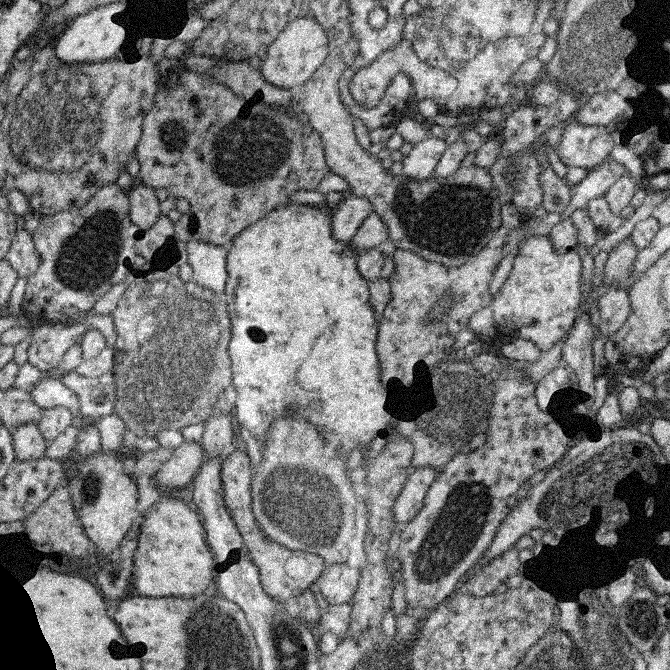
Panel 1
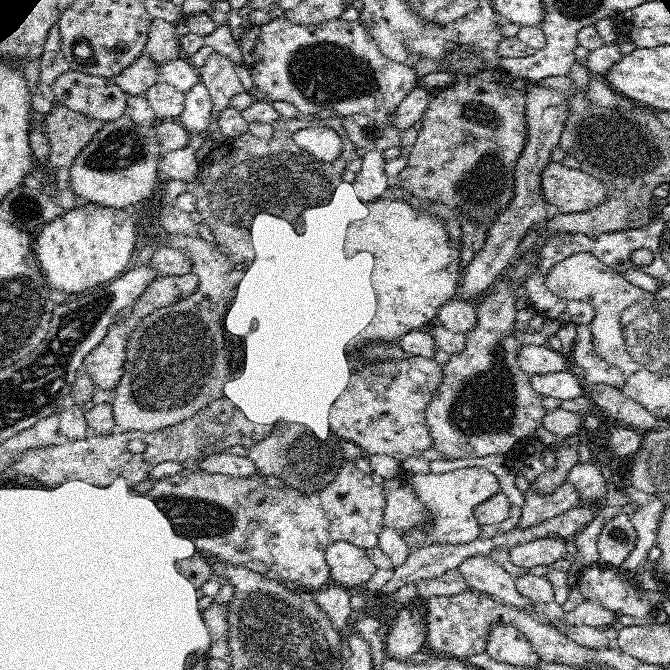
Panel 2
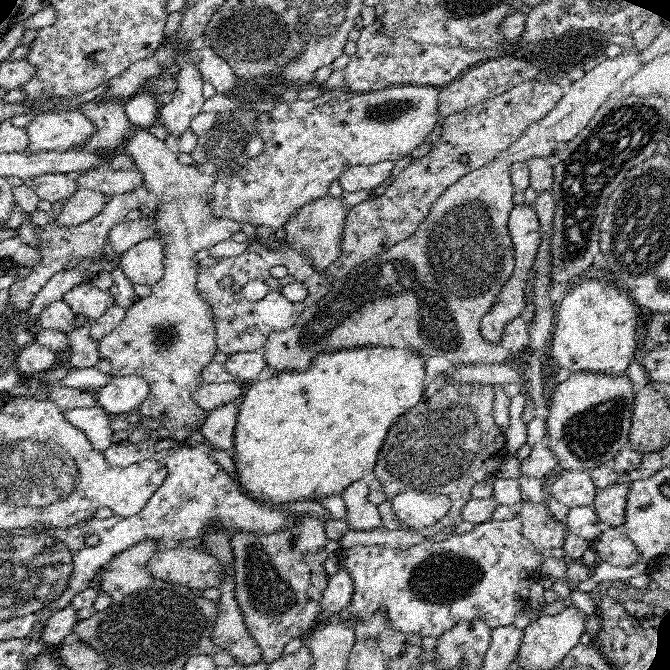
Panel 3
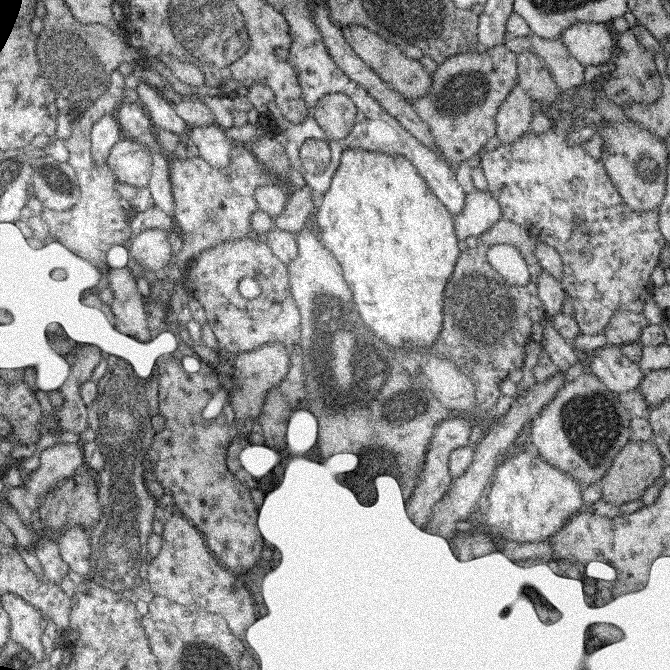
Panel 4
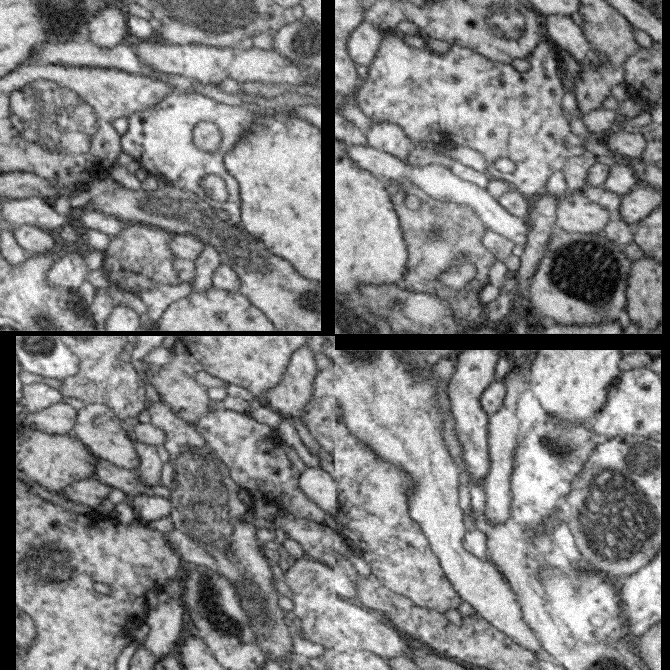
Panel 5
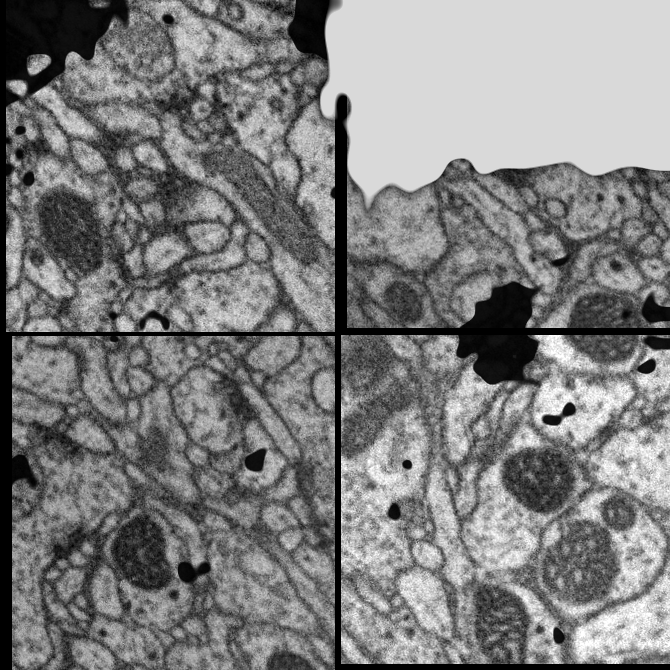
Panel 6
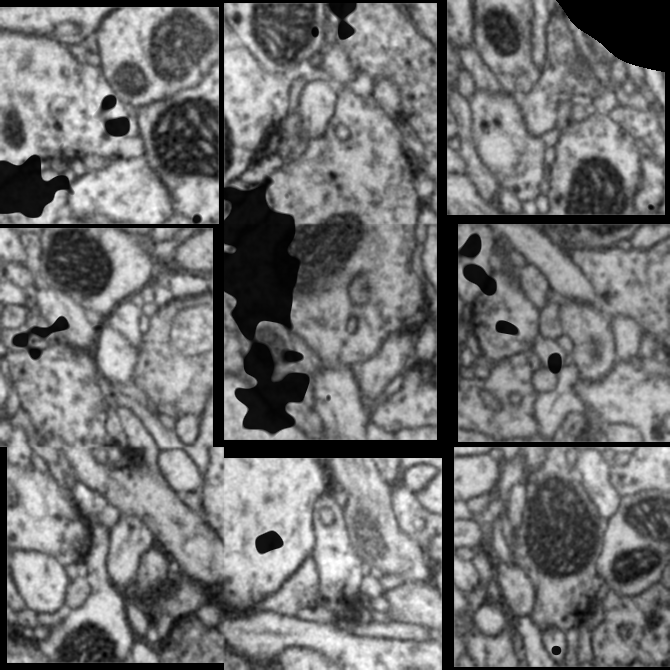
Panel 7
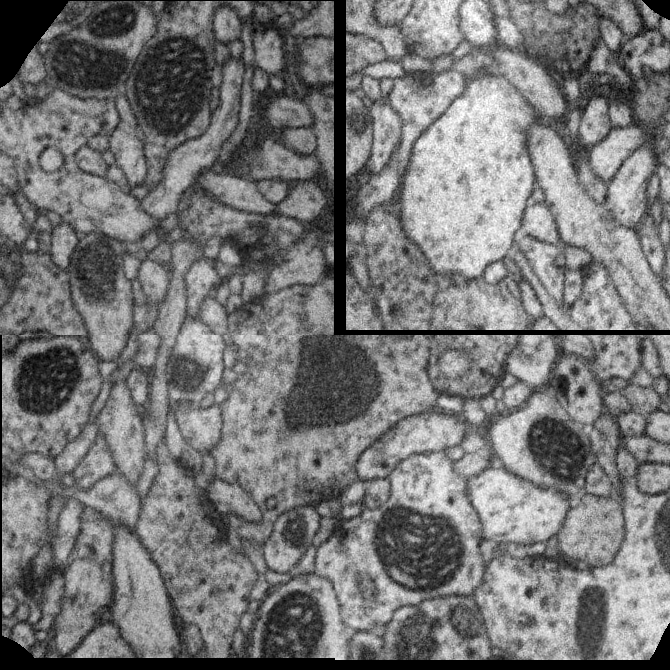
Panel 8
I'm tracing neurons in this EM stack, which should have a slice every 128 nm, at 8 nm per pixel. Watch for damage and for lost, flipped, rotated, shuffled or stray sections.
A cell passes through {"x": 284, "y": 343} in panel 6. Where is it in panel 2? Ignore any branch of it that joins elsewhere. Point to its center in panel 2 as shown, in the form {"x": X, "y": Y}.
{"x": 300, "y": 454}

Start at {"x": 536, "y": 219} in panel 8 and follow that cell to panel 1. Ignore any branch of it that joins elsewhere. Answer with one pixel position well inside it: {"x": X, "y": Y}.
{"x": 210, "y": 264}

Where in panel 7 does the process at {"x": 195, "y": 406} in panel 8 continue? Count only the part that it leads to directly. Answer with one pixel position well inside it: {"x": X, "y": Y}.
{"x": 458, "y": 194}

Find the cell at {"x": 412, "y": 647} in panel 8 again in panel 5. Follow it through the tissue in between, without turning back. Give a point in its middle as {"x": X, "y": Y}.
{"x": 632, "y": 494}

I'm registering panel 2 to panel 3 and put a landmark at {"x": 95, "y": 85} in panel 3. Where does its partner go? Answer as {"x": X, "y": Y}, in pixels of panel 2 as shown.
{"x": 454, "y": 660}

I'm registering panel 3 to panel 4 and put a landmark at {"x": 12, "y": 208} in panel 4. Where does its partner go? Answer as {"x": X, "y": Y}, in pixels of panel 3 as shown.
{"x": 9, "y": 212}

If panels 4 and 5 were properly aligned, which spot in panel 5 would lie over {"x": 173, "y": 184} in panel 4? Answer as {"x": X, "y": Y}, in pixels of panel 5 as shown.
{"x": 105, "y": 282}

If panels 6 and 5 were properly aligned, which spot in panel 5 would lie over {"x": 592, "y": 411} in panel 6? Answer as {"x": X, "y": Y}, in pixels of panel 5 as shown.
{"x": 590, "y": 360}

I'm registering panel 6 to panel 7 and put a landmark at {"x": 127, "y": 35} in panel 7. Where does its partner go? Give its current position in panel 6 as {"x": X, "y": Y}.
{"x": 636, "y": 547}

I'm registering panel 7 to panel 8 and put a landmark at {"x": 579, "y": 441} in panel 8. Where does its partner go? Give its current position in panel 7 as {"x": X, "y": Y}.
{"x": 59, "y": 287}

